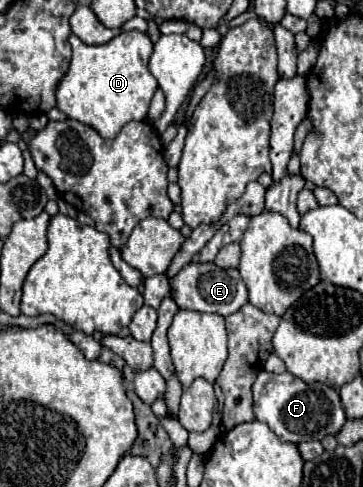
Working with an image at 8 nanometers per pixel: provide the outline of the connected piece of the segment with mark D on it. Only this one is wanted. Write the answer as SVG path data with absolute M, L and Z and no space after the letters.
M123 31L103 45L87 45L77 35L71 35L69 43L73 49L73 57L69 71L57 85L57 107L69 119L77 119L89 127L95 127L95 131L99 131L99 135L105 139L115 139L123 125L129 121L143 121L147 117L153 93L157 91L157 79L149 71L149 57L153 47L151 39L141 31Z

